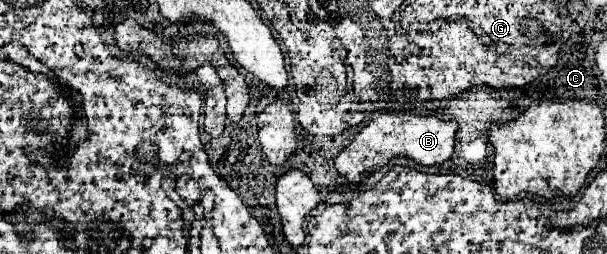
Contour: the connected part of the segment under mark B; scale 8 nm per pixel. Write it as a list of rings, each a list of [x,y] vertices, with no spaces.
[[[380,112],[376,120],[366,124],[356,138],[350,142],[346,150],[342,150],[336,158],[336,170],[348,178],[352,184],[360,184],[364,176],[380,170],[392,158],[404,156],[416,164],[434,166],[452,158],[458,124],[456,121],[436,120],[436,118],[420,118],[410,112]]]

